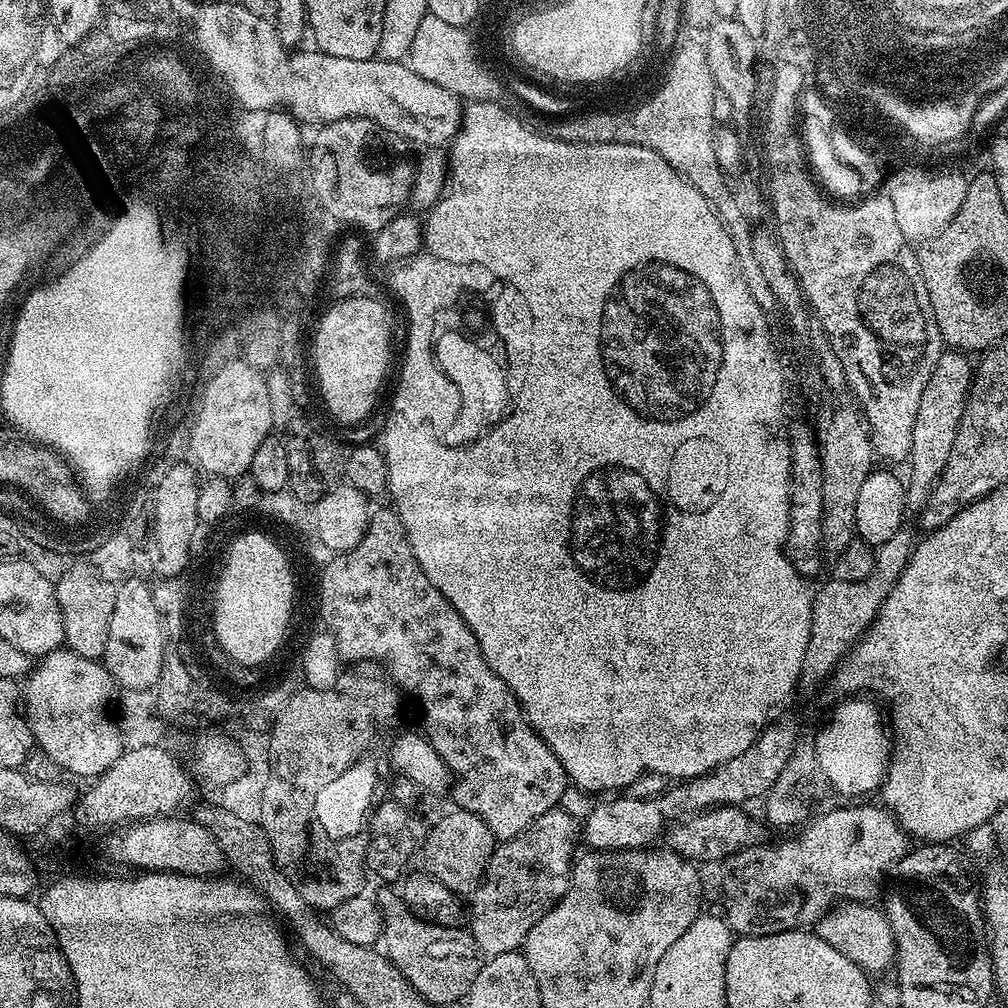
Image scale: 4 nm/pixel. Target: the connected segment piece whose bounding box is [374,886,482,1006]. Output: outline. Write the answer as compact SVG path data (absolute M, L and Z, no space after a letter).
M388 886L381 889L380 893L375 893L374 899L384 919L382 948L392 965L432 1005L456 1004L459 1000L461 1003L467 997L482 965L482 953L471 931L460 926L447 928L423 920L407 908L399 891Z

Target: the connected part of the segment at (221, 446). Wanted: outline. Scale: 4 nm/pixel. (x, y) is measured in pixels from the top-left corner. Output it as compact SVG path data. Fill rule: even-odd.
M245 364L226 368L221 377L213 380L193 441L193 445L196 445L195 457L202 462L202 473L233 481L251 469L254 450L258 450L266 439L264 431L271 430L267 423L269 398L265 373Z

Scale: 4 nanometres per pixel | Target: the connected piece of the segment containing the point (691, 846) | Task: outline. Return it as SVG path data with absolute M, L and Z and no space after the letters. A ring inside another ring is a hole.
M740 806L710 808L706 812L689 815L683 822L673 823L666 832L667 851L675 852L677 856L683 856L689 862L701 862L700 860L724 862L744 848L765 843L769 839L769 829L760 820L761 825L758 821L751 820L744 811L745 809Z

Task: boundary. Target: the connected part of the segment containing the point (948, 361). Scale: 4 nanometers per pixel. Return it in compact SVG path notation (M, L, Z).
M945 350L938 358L938 366L934 366L934 374L930 374L930 382L926 382L926 390L922 390L922 402L918 402L918 414L912 427L912 449L907 463L912 469L906 475L906 500L909 505L922 506L928 501L932 487L940 481L942 470L946 466L946 458L950 458L950 449L954 446L954 434L958 434L958 422L962 422L962 410L966 406L968 391L972 385L974 364L965 353L959 350Z

